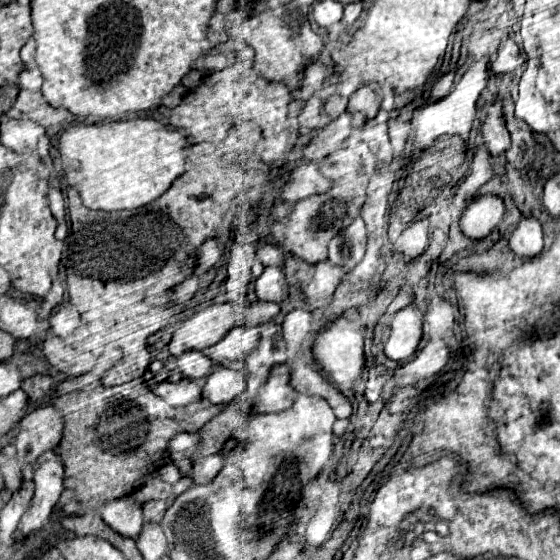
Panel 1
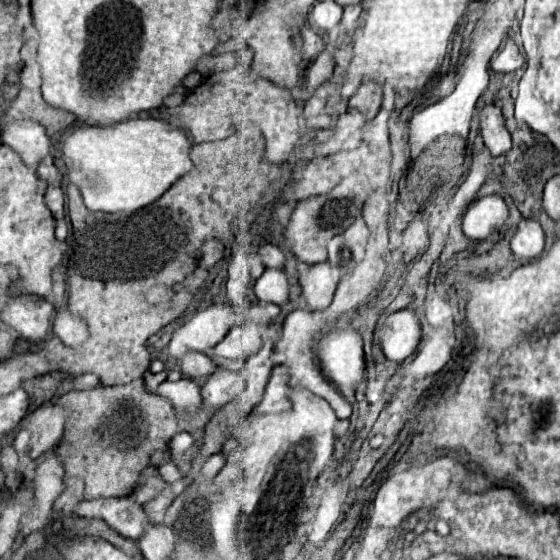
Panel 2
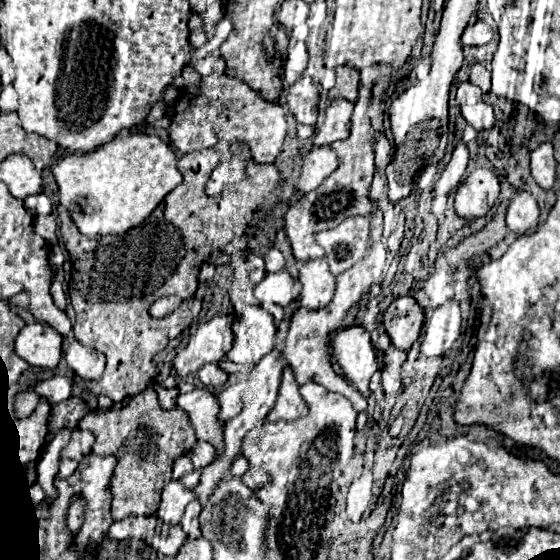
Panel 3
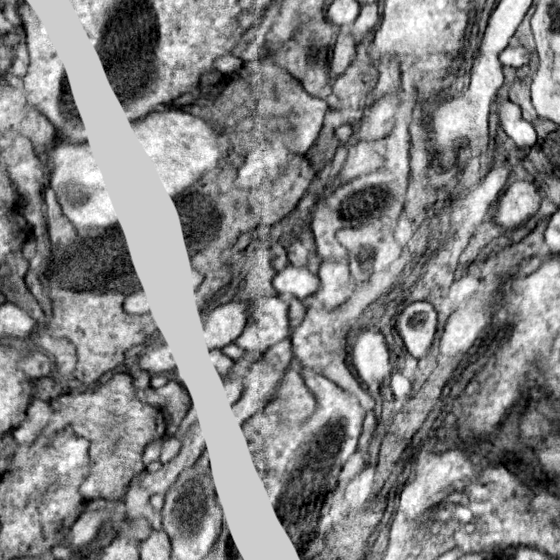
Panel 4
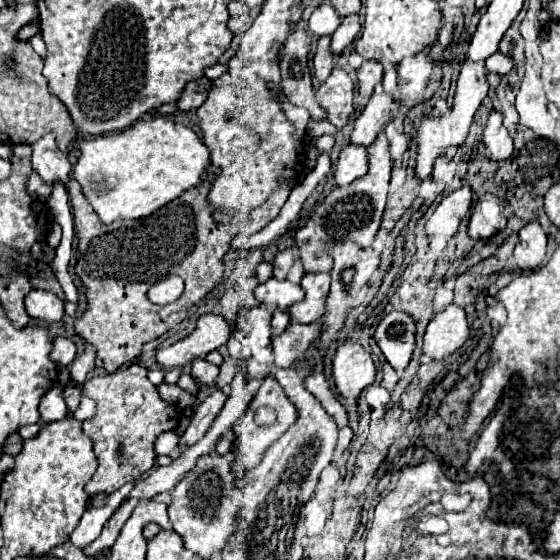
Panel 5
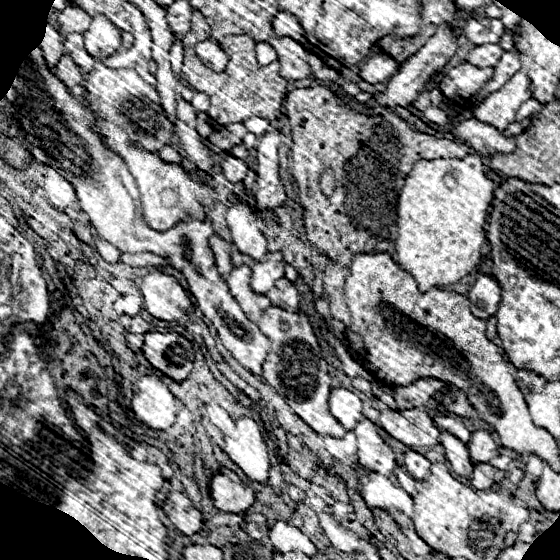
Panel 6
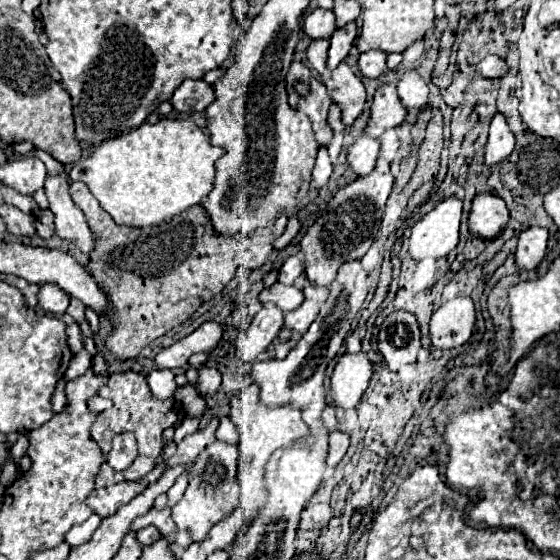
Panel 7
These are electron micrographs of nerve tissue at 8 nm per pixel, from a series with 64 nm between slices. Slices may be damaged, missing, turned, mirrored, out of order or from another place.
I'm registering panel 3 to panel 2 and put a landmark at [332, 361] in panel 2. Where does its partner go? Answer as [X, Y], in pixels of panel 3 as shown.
[342, 354]

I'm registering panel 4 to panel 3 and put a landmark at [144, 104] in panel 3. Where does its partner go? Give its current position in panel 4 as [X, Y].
[180, 82]

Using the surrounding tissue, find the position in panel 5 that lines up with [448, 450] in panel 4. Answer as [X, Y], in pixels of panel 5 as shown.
[425, 461]

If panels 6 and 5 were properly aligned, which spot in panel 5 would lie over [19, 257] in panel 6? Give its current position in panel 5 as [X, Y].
[392, 517]

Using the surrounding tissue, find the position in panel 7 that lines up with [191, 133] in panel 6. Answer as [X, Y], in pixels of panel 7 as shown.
[198, 431]

